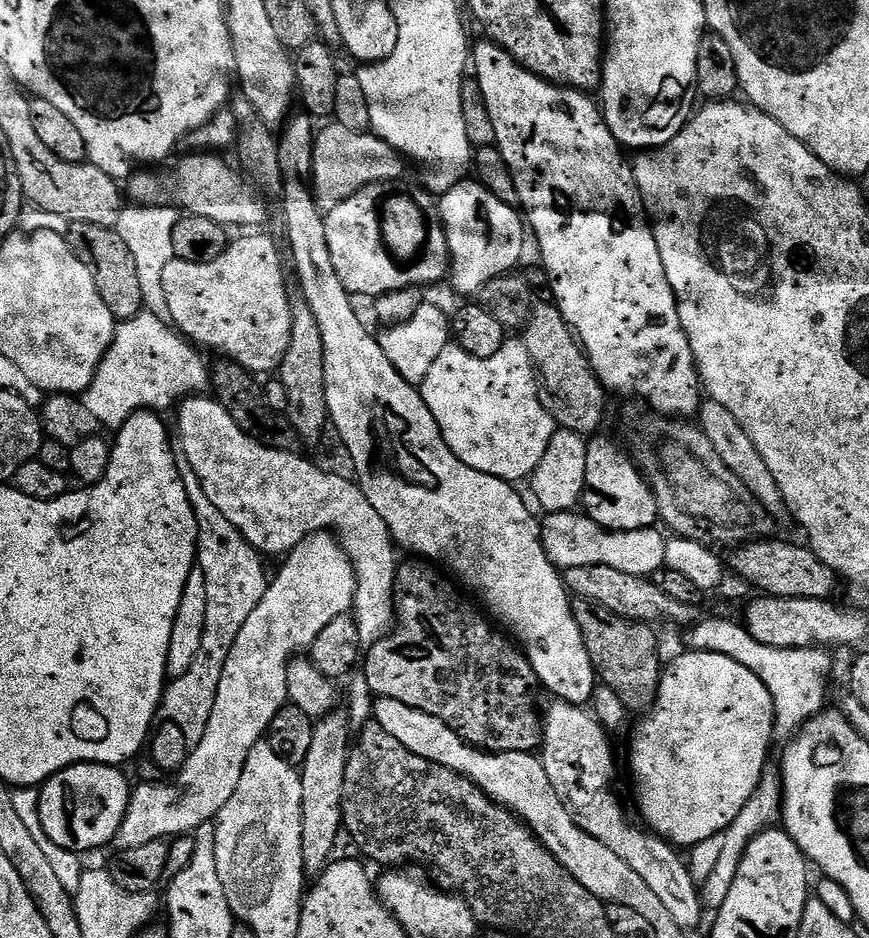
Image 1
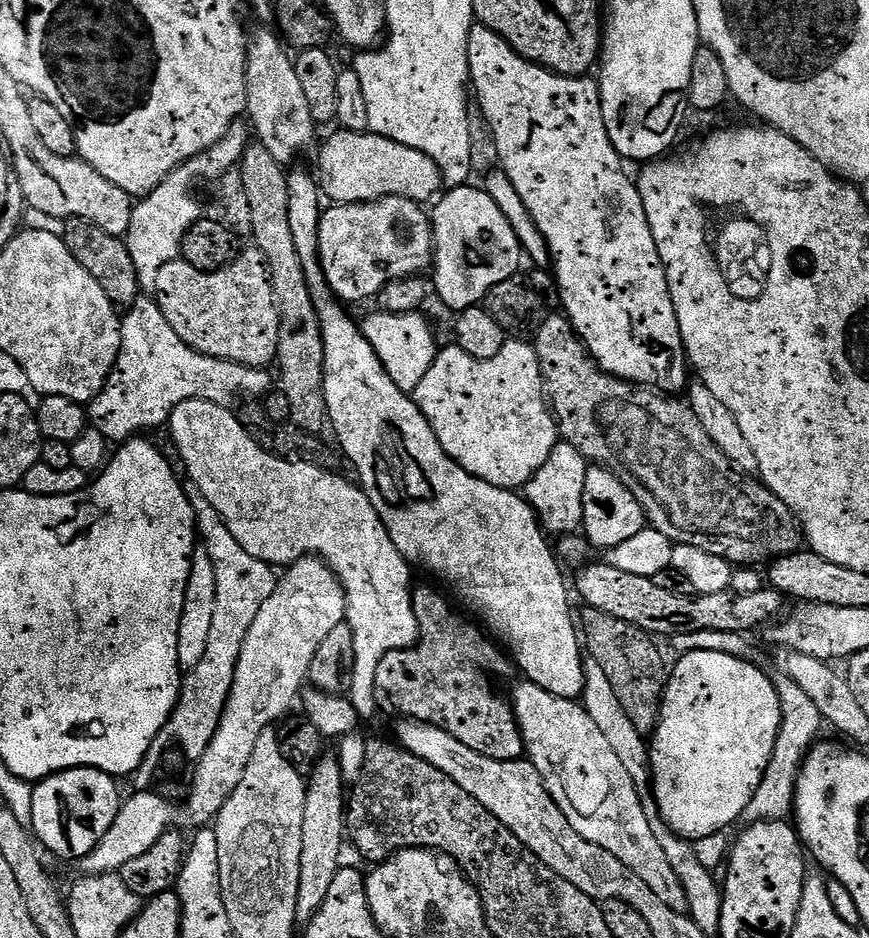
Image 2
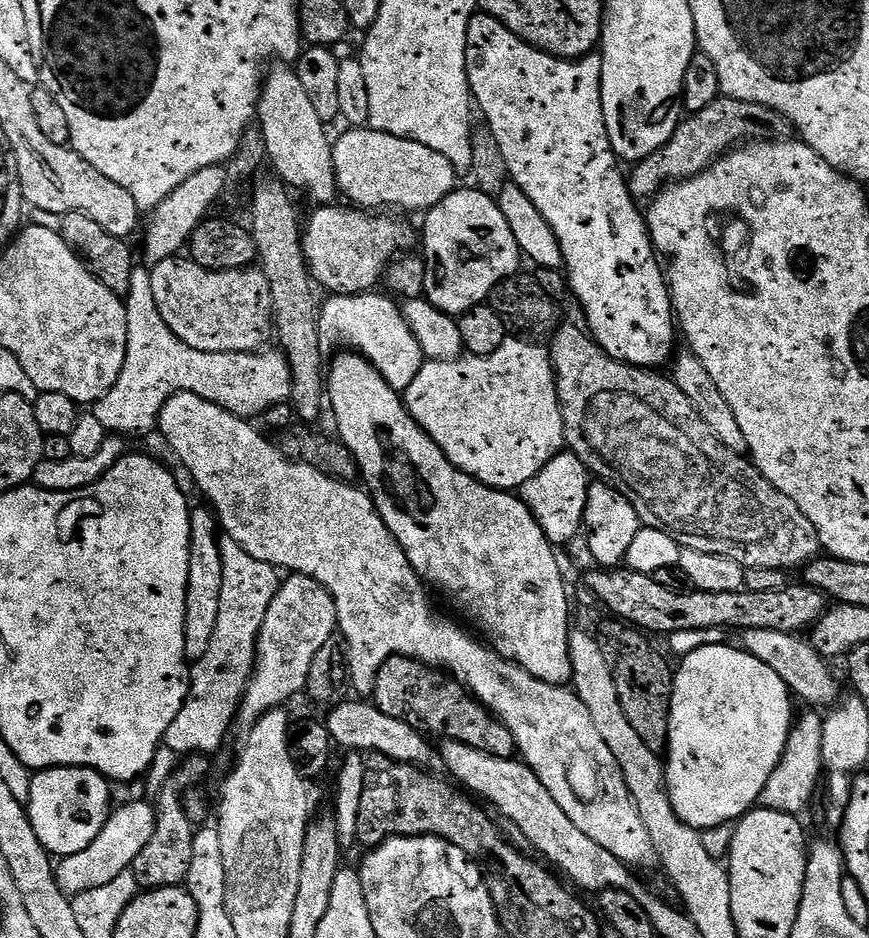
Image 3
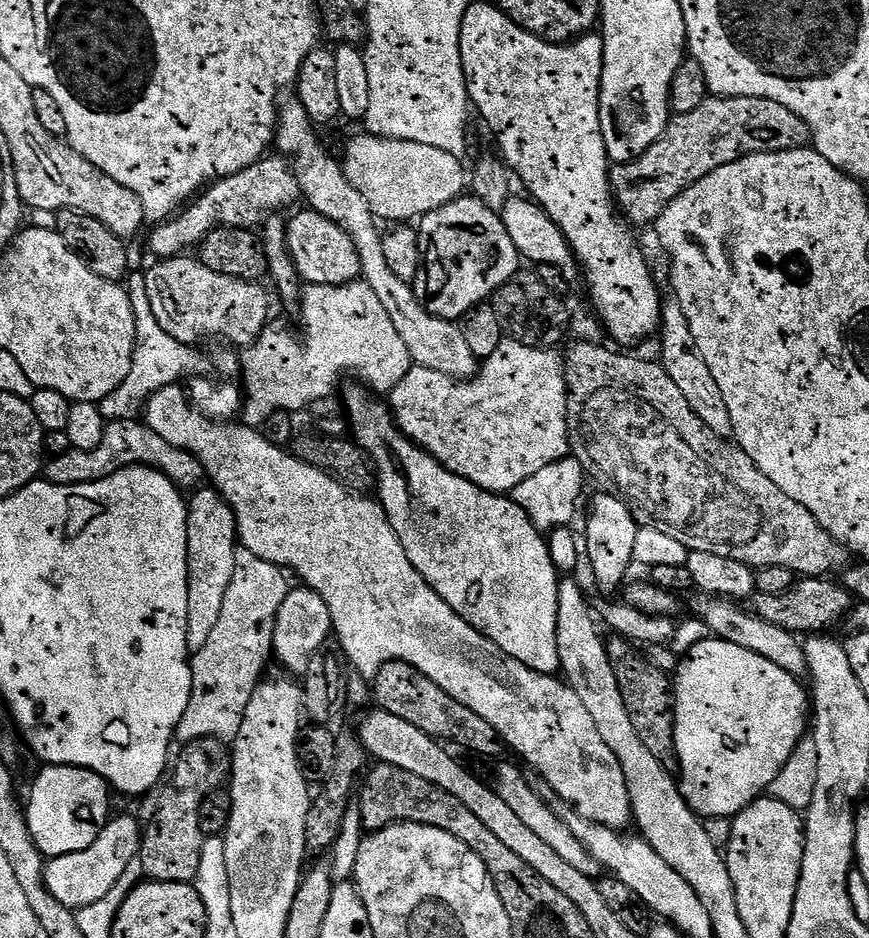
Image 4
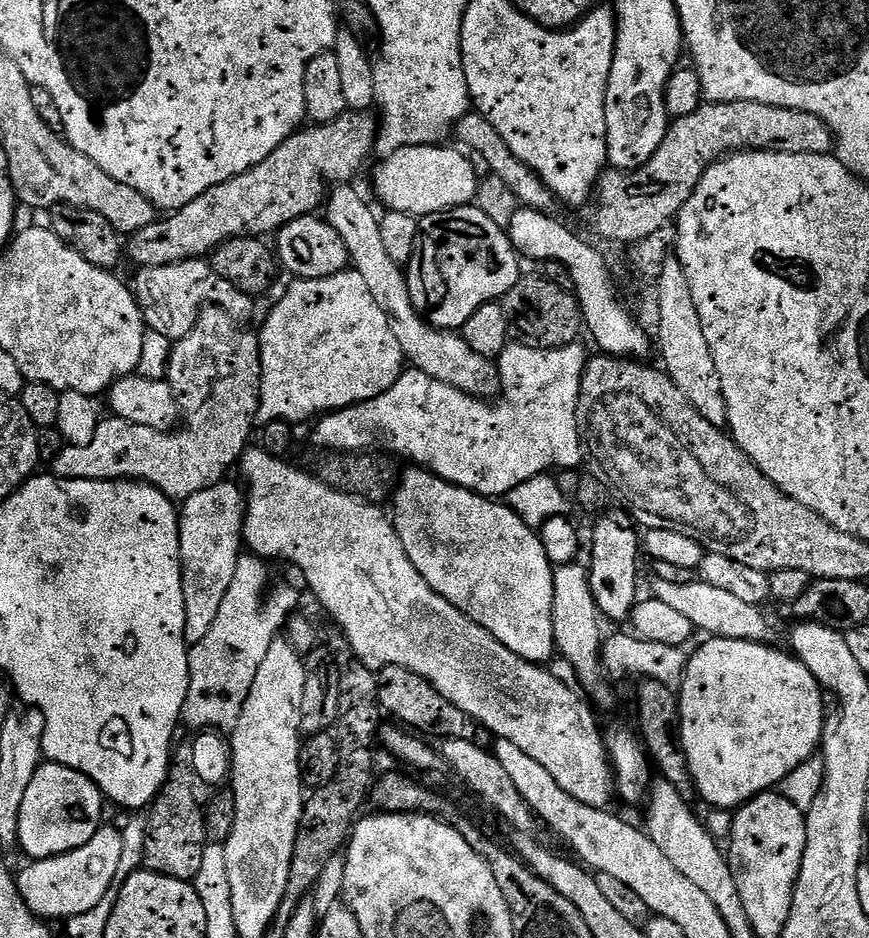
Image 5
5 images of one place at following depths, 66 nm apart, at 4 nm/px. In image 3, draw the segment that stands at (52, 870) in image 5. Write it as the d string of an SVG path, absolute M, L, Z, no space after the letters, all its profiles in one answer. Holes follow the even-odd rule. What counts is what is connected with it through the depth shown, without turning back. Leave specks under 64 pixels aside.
M132 800L119 808L120 805L109 815L106 826L102 826L98 838L94 838L94 842L90 842L86 850L78 850L78 854L65 856L55 865L58 886L69 897L94 890L98 886L106 886L106 882L118 878L118 874L129 871L134 858L138 858L146 842L150 842L150 834L154 834L156 825L155 807L144 800Z

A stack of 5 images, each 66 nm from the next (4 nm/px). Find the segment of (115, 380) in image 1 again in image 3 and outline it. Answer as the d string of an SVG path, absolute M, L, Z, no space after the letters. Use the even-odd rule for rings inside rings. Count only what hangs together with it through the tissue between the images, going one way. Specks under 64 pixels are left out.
M133 267L130 278L130 290L124 305L128 319L128 345L126 346L126 362L122 366L122 374L118 374L118 382L94 406L98 422L102 422L109 434L121 437L140 436L157 427L160 423L160 411L168 399L179 392L193 392L204 400L225 408L230 414L241 418L260 418L270 406L287 404L292 398L292 375L288 359L279 350L257 350L254 352L203 352L194 350L162 322L162 314L158 314L158 302L154 302L154 286L152 273L147 267Z

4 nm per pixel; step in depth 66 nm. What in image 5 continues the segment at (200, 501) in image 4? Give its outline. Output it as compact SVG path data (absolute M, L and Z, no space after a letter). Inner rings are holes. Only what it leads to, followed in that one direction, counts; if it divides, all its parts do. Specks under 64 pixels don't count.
M225 478L206 490L198 490L182 501L178 508L180 518L180 569L182 570L182 594L186 602L186 642L194 645L202 642L214 626L218 606L234 582L234 570L242 555L242 533L246 496L239 483L231 484Z

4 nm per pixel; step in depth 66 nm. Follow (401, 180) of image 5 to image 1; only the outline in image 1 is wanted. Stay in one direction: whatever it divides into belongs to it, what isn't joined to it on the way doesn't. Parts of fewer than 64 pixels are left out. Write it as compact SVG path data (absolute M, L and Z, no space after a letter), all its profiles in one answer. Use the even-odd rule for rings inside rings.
M328 122L324 129L314 136L314 170L312 182L316 193L316 203L327 210L346 202L358 190L371 184L381 184L387 180L399 180L405 174L405 157L384 140L379 140L371 131L355 132L346 126Z

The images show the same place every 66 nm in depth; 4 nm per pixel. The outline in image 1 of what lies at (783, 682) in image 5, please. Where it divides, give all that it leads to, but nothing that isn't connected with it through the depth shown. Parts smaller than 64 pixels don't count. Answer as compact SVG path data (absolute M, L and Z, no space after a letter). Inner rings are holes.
M693 650L685 651L685 653L685 656L678 657L672 665L668 664L663 669L656 702L643 717L645 720L637 726L636 733L632 736L632 776L636 779L636 800L640 803L641 814L644 815L643 823L661 840L667 840L669 844L680 850L692 849L706 838L724 833L730 826L730 822L734 822L734 818L738 818L742 806L746 806L746 802L750 802L750 794L754 794L754 786L758 786L758 778L762 778L762 770L770 763L768 747L774 744L772 735L774 702L770 698L770 690L766 690L762 678L758 678L758 674L746 670L746 666L742 666L742 662L728 658L724 654Z

